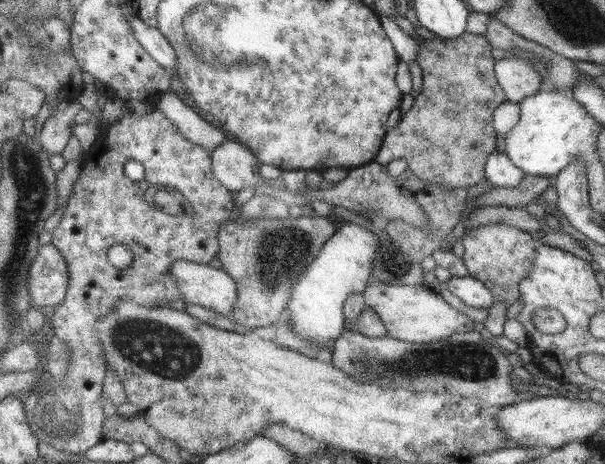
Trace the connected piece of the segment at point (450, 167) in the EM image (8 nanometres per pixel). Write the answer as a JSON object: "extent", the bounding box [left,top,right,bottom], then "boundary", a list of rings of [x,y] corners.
{"extent":[373,31,506,188],"boundary":[[[464,31],[455,39],[428,39],[418,37],[418,52],[414,61],[421,69],[421,90],[413,98],[411,108],[400,116],[398,124],[384,136],[380,151],[373,160],[386,165],[391,160],[406,161],[407,169],[422,182],[434,182],[448,188],[467,188],[485,181],[484,162],[488,152],[496,149],[496,132],[492,125],[492,112],[498,104],[506,101],[504,90],[494,77],[491,46],[485,35]]]}

